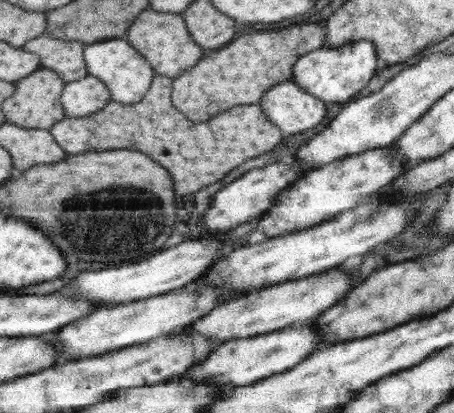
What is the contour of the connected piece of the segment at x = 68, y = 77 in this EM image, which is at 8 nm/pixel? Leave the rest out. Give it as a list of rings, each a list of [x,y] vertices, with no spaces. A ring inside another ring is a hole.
[[[44,33],[21,47],[36,54],[42,68],[61,75],[64,83],[72,83],[88,75],[83,58],[85,45],[79,41],[60,41]]]

